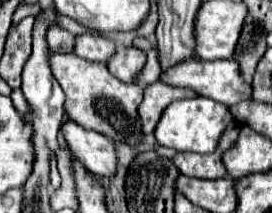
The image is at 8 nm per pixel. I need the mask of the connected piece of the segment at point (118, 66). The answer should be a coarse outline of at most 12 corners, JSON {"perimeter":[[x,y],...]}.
{"perimeter":[[118,47],[108,71],[120,81],[134,81],[146,63],[136,47]]}

